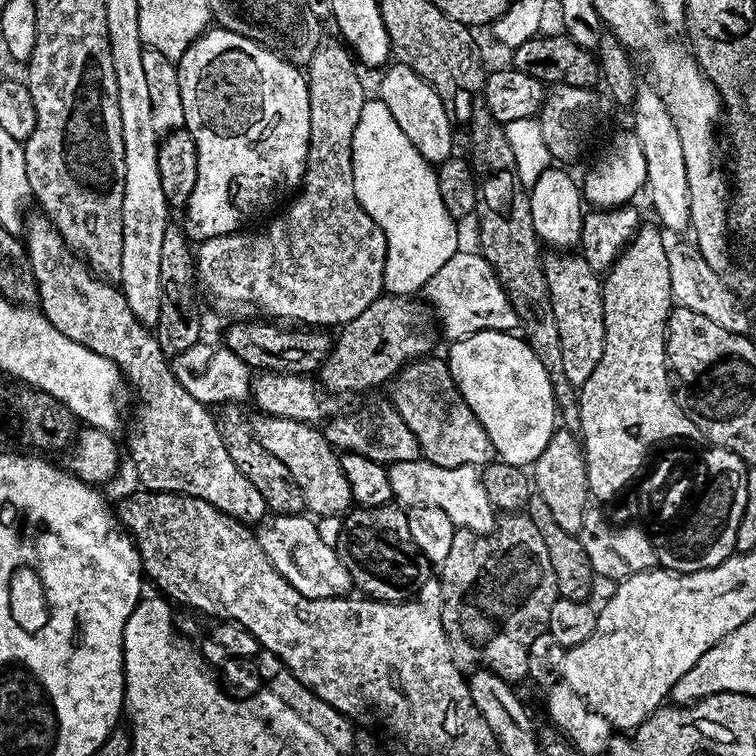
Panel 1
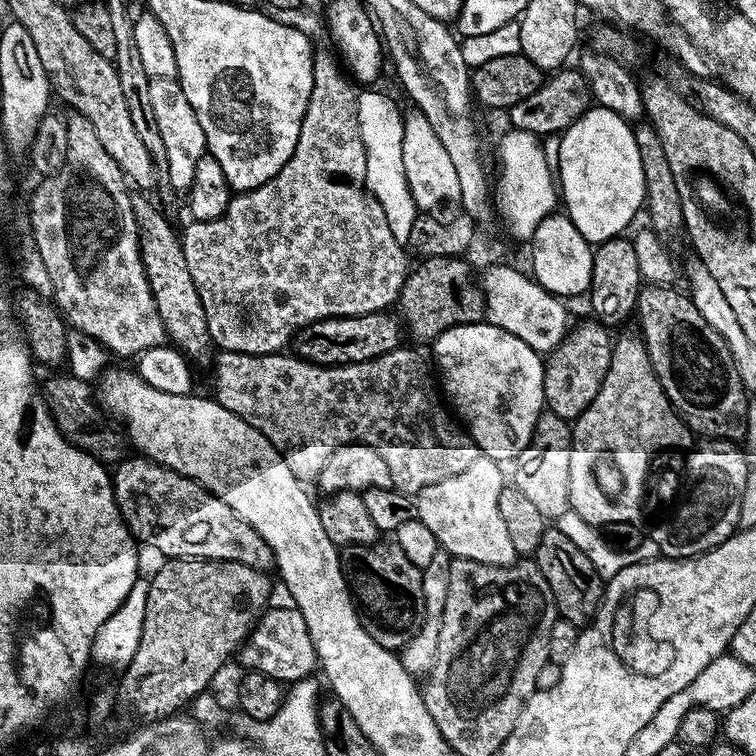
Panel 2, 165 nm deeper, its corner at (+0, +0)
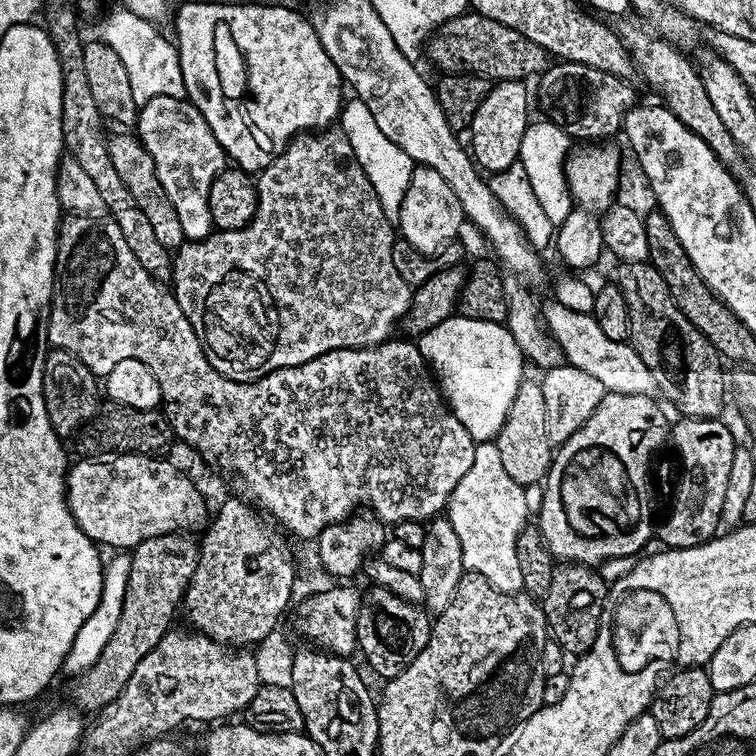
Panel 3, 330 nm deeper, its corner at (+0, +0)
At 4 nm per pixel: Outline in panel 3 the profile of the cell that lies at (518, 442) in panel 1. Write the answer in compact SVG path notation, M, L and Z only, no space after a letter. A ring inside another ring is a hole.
M454 314L446 322L434 326L434 330L430 330L425 336L419 337L418 347L428 361L428 367L434 373L434 379L448 407L455 411L458 422L466 426L473 440L495 441L502 430L502 422L506 422L506 414L514 402L514 394L526 378L526 361L518 343L511 337L510 330L504 324L482 322Z

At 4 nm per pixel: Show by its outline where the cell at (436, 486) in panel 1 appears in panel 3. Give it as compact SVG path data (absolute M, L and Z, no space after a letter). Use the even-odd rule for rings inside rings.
M494 442L477 443L474 462L448 500L446 518L462 542L465 569L477 572L500 592L519 593L523 589L521 567L518 566L518 536L529 523L525 485L514 482L502 466L498 446Z

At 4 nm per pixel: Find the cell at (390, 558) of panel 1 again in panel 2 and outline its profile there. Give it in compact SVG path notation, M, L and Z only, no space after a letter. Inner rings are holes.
M377 542L374 544L349 544L342 552L342 567L344 575L350 581L350 591L359 611L364 629L383 648L393 650L403 649L405 644L416 636L416 632L424 625L426 601L424 599L424 573L421 568L414 566L410 558L394 542Z

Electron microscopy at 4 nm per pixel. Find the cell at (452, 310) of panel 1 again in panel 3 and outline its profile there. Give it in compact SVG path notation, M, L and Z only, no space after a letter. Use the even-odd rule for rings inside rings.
M549 302L543 305L542 319L548 333L560 343L565 361L578 366L578 370L586 370L586 374L594 374L594 378L598 378L608 392L652 396L657 391L656 379L650 374L646 362L642 362L642 358L633 350L631 343L606 338L606 334L598 330L598 322L593 316Z

